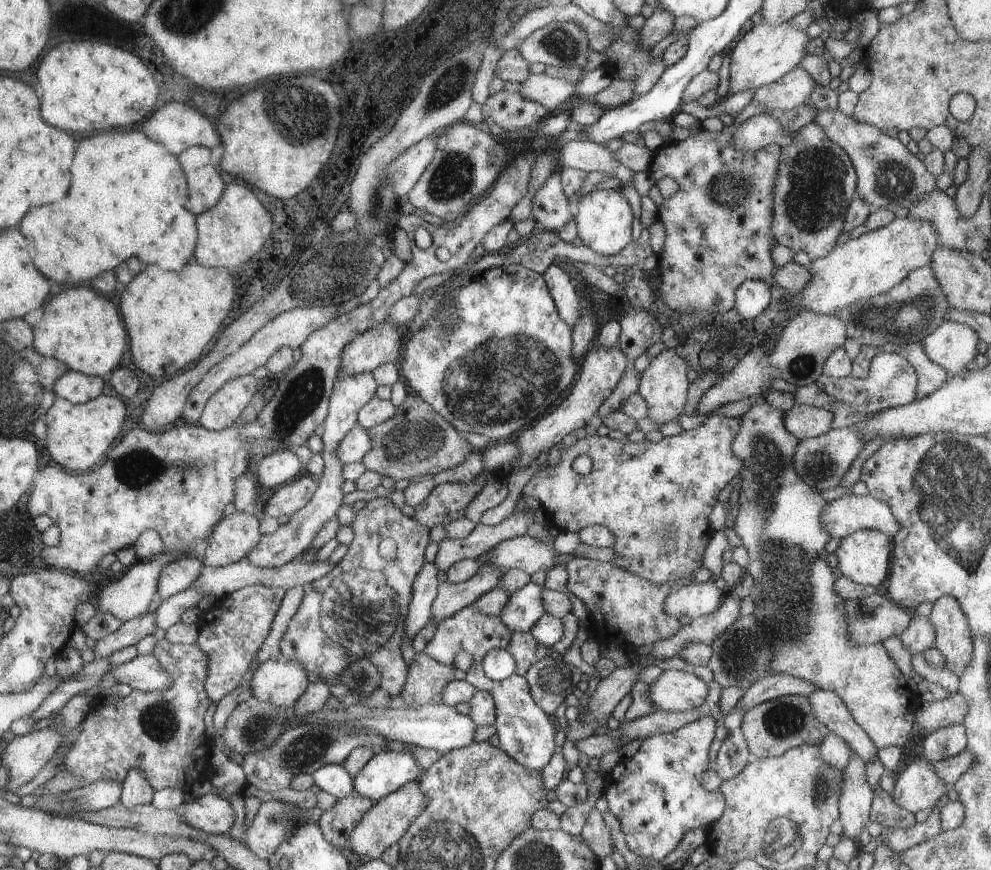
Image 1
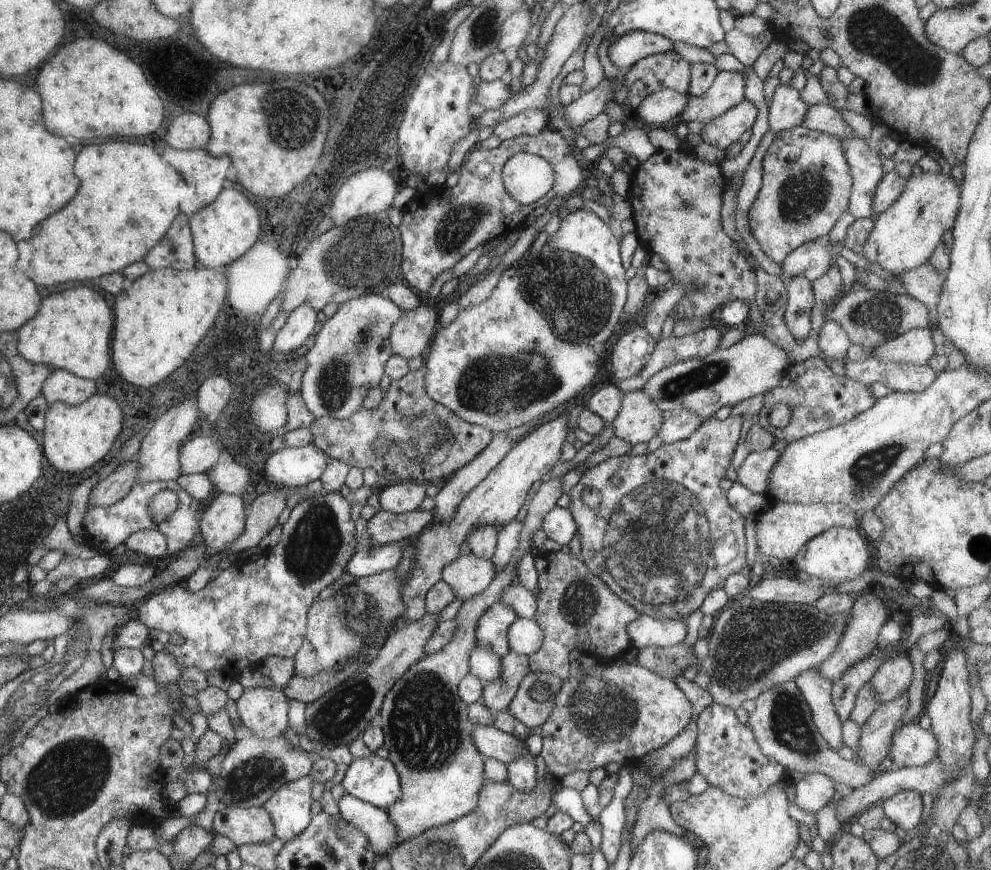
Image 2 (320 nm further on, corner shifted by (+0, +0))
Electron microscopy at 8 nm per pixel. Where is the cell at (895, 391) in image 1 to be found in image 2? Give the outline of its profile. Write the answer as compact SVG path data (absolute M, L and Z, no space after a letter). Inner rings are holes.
M810 357L804 362L790 365L778 386L763 394L763 407L758 418L762 422L762 428L766 429L766 432L771 432L775 440L791 443L805 436L850 422L856 415L872 408L877 400L870 393L867 384L844 375L836 375L821 358ZM778 402L786 404L792 410L789 424L782 429L764 424L772 406Z

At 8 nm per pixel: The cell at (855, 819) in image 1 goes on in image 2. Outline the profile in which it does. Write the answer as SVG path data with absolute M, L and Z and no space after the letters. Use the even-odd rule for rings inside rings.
M818 666L800 673L793 681L810 707L812 720L818 732L834 750L838 751L843 744L843 720L833 705L831 697L833 682L820 672Z

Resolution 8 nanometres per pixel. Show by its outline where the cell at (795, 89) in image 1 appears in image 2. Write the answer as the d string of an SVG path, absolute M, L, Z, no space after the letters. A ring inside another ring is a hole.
M743 100L718 118L707 122L700 133L706 144L727 150L754 124L758 111L752 101Z

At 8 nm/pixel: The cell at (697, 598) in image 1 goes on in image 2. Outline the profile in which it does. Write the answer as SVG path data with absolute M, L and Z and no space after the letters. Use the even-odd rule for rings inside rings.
M640 615L627 626L631 647L673 647L686 638L686 618L677 621L655 619Z

